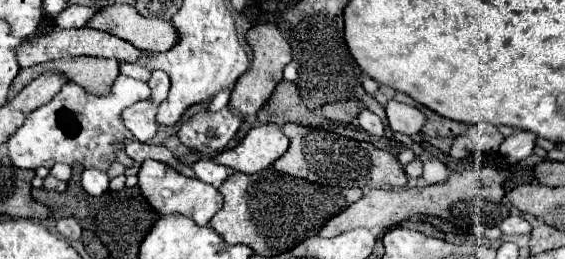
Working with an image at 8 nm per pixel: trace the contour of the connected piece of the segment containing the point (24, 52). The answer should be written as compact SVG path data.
M83 27L83 29L55 29L47 35L35 37L35 39L27 39L23 41L17 49L17 61L21 67L33 67L37 63L43 61L51 61L51 59L61 59L61 57L75 57L75 55L87 55L87 57L113 57L117 61L127 61L127 63L137 63L141 59L141 51L131 45L125 39L119 39L115 35L107 35L105 31L97 31L91 27Z

